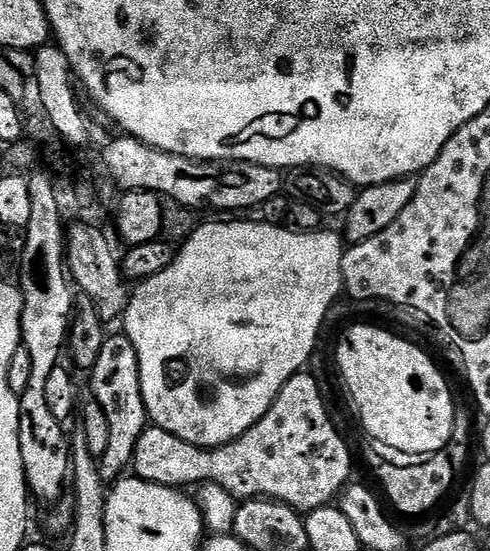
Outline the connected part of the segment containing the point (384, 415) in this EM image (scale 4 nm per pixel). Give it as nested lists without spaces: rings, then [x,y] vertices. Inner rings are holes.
[[[353,326],[337,346],[337,366],[357,405],[358,416],[365,421],[366,432],[373,438],[381,438],[382,447],[397,446],[398,455],[440,454],[448,447],[453,431],[453,394],[440,368],[415,343],[377,326]]]

